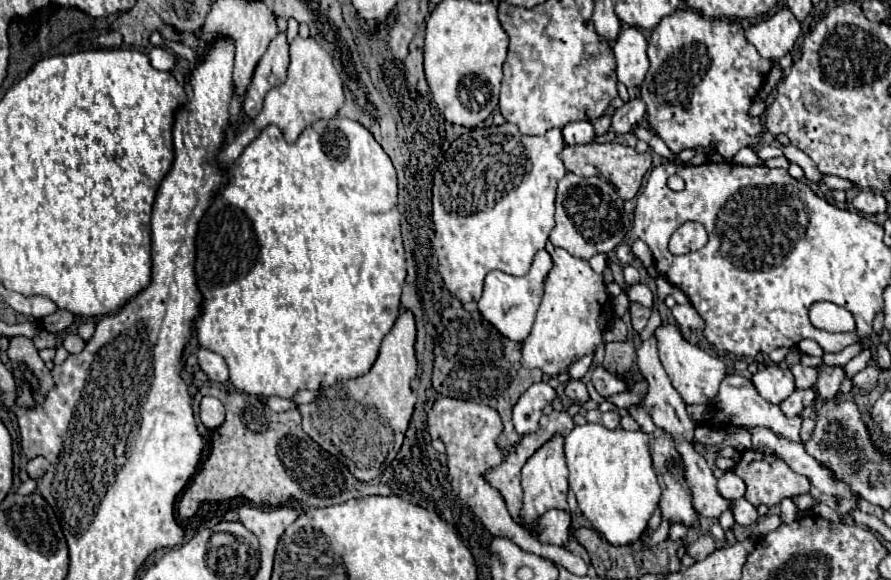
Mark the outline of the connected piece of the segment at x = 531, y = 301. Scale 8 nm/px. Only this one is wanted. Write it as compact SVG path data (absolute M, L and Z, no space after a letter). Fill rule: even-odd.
M540 249L534 255L532 267L524 277L512 277L502 271L490 271L484 281L484 293L482 293L482 299L478 301L478 311L508 339L518 343L524 341L530 335L538 305L540 305L540 297L542 297L542 283L550 269L552 269L552 259L546 249Z

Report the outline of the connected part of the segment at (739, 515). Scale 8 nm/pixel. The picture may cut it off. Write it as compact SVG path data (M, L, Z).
M744 497L734 501L734 509L732 509L732 511L734 511L734 519L736 519L736 523L742 525L742 527L754 525L756 519L758 519L758 515L756 515L756 507L750 505Z

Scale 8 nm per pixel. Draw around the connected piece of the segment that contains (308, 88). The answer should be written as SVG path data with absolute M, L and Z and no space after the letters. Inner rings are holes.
M296 37L290 43L290 67L288 67L288 79L270 89L266 93L264 99L264 109L260 111L260 115L252 121L254 131L250 131L250 127L236 135L236 139L232 143L226 145L226 149L220 155L220 165L222 167L230 167L240 151L266 127L266 125L278 125L280 131L284 133L284 139L288 143L294 143L298 139L298 135L314 121L318 119L330 119L338 113L338 109L344 103L344 89L342 89L342 79L336 71L336 67L332 65L330 53L322 49L322 45L314 39L314 37Z

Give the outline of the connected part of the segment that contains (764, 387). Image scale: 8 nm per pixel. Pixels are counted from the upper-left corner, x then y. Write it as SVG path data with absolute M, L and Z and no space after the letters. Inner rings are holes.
M772 363L758 371L752 377L752 383L756 391L770 403L782 403L788 395L792 395L794 387L794 375L790 369L782 369L778 363Z

